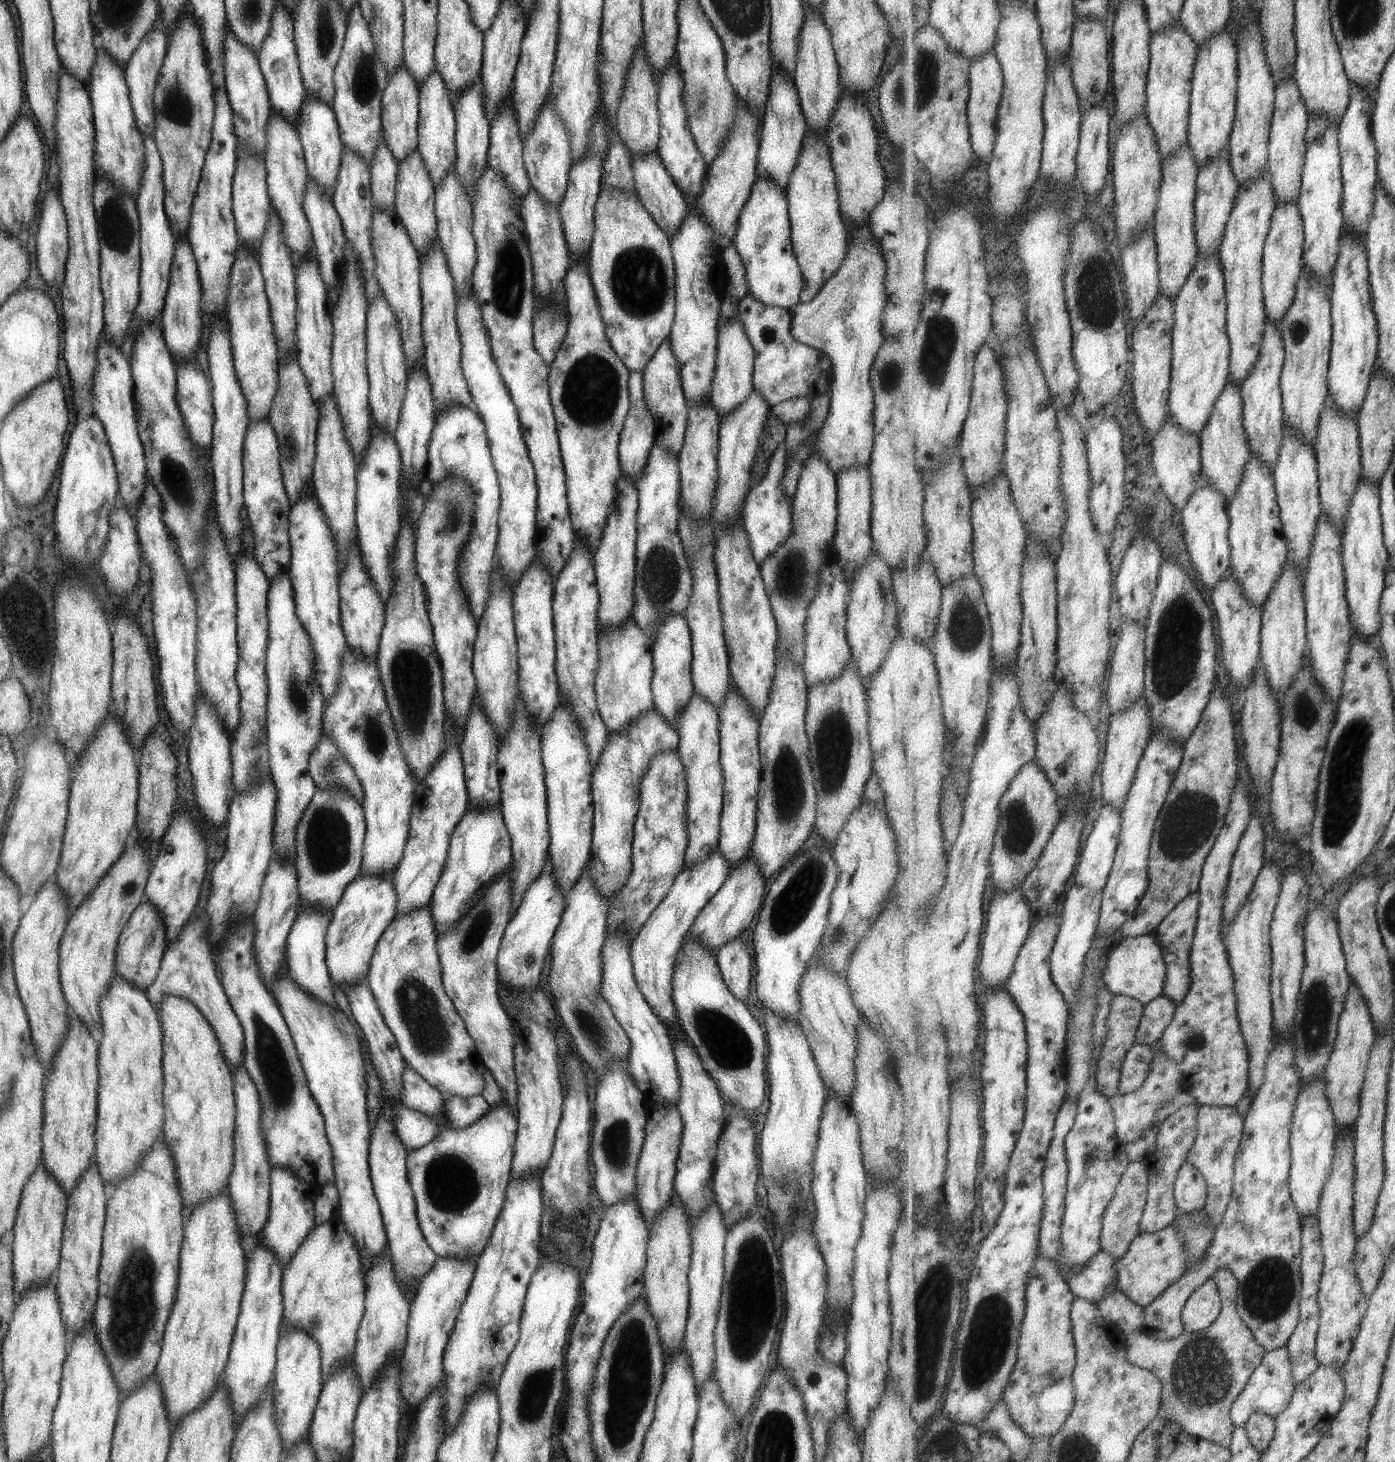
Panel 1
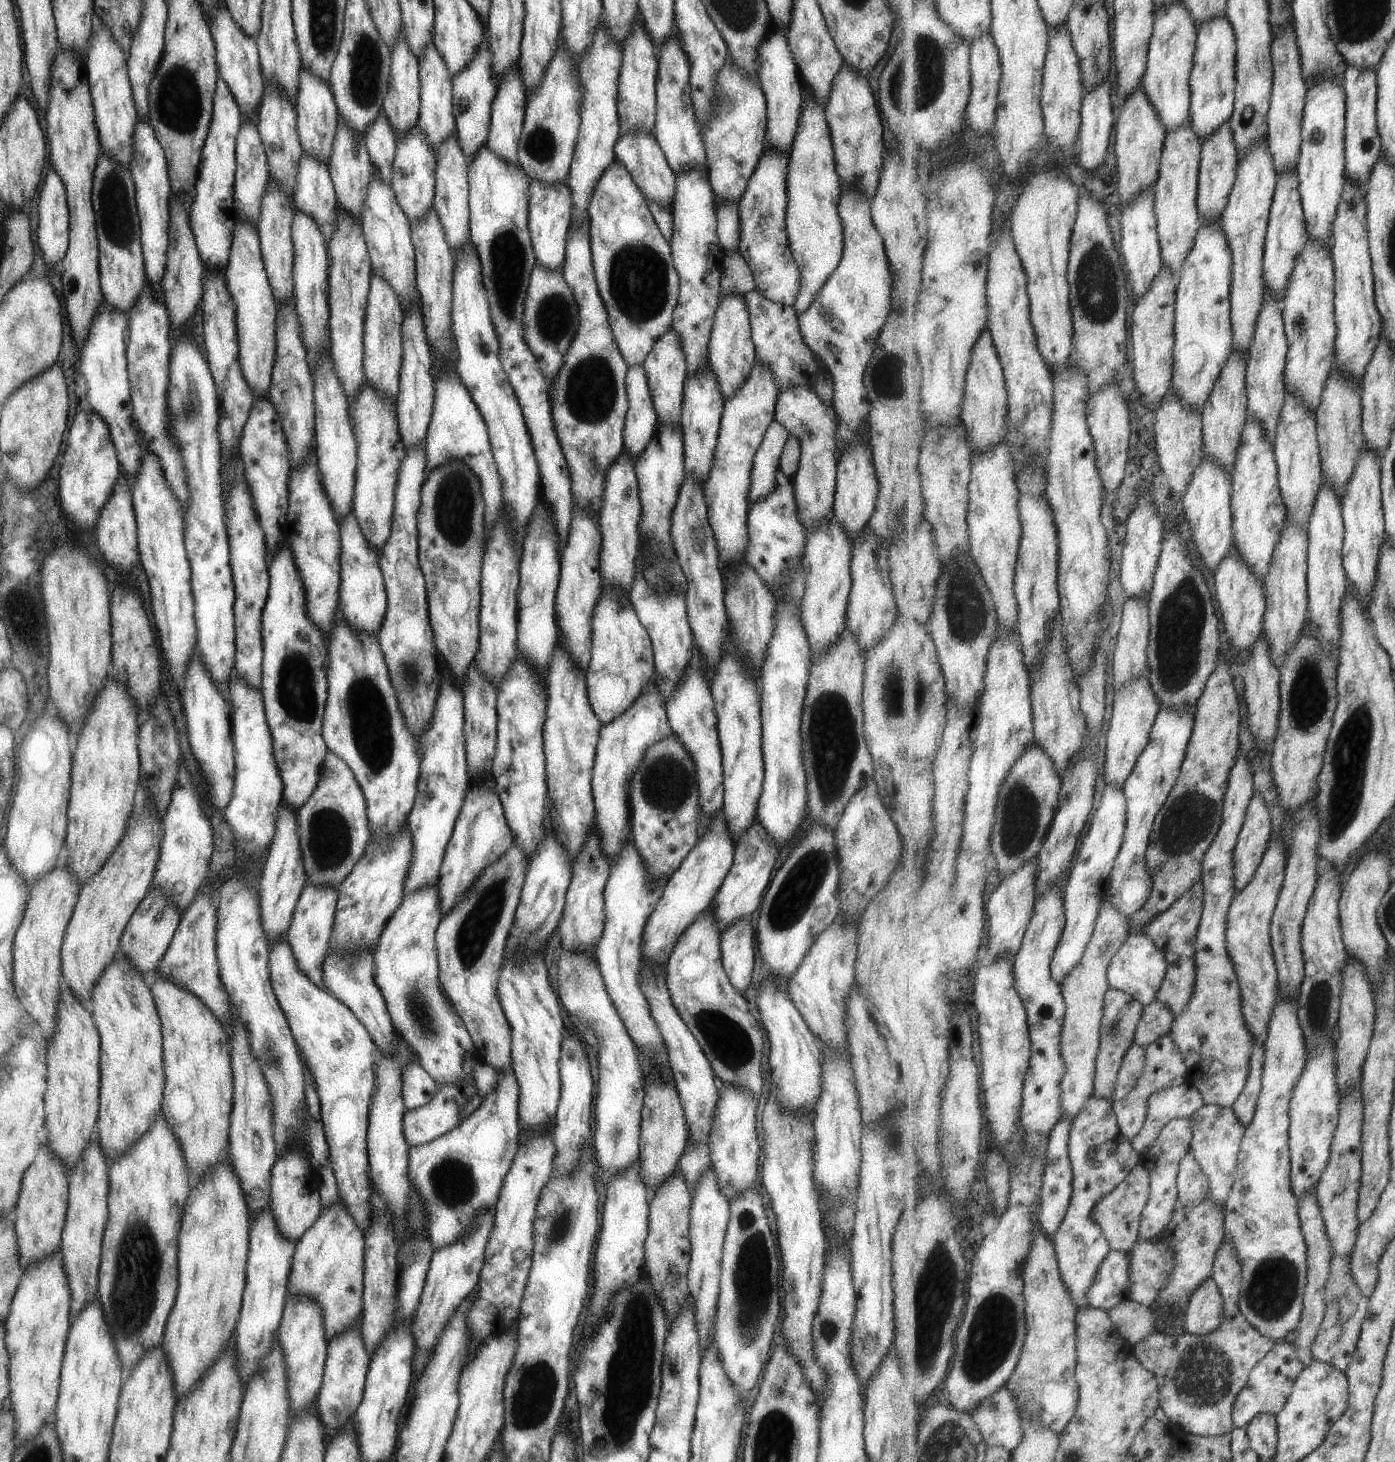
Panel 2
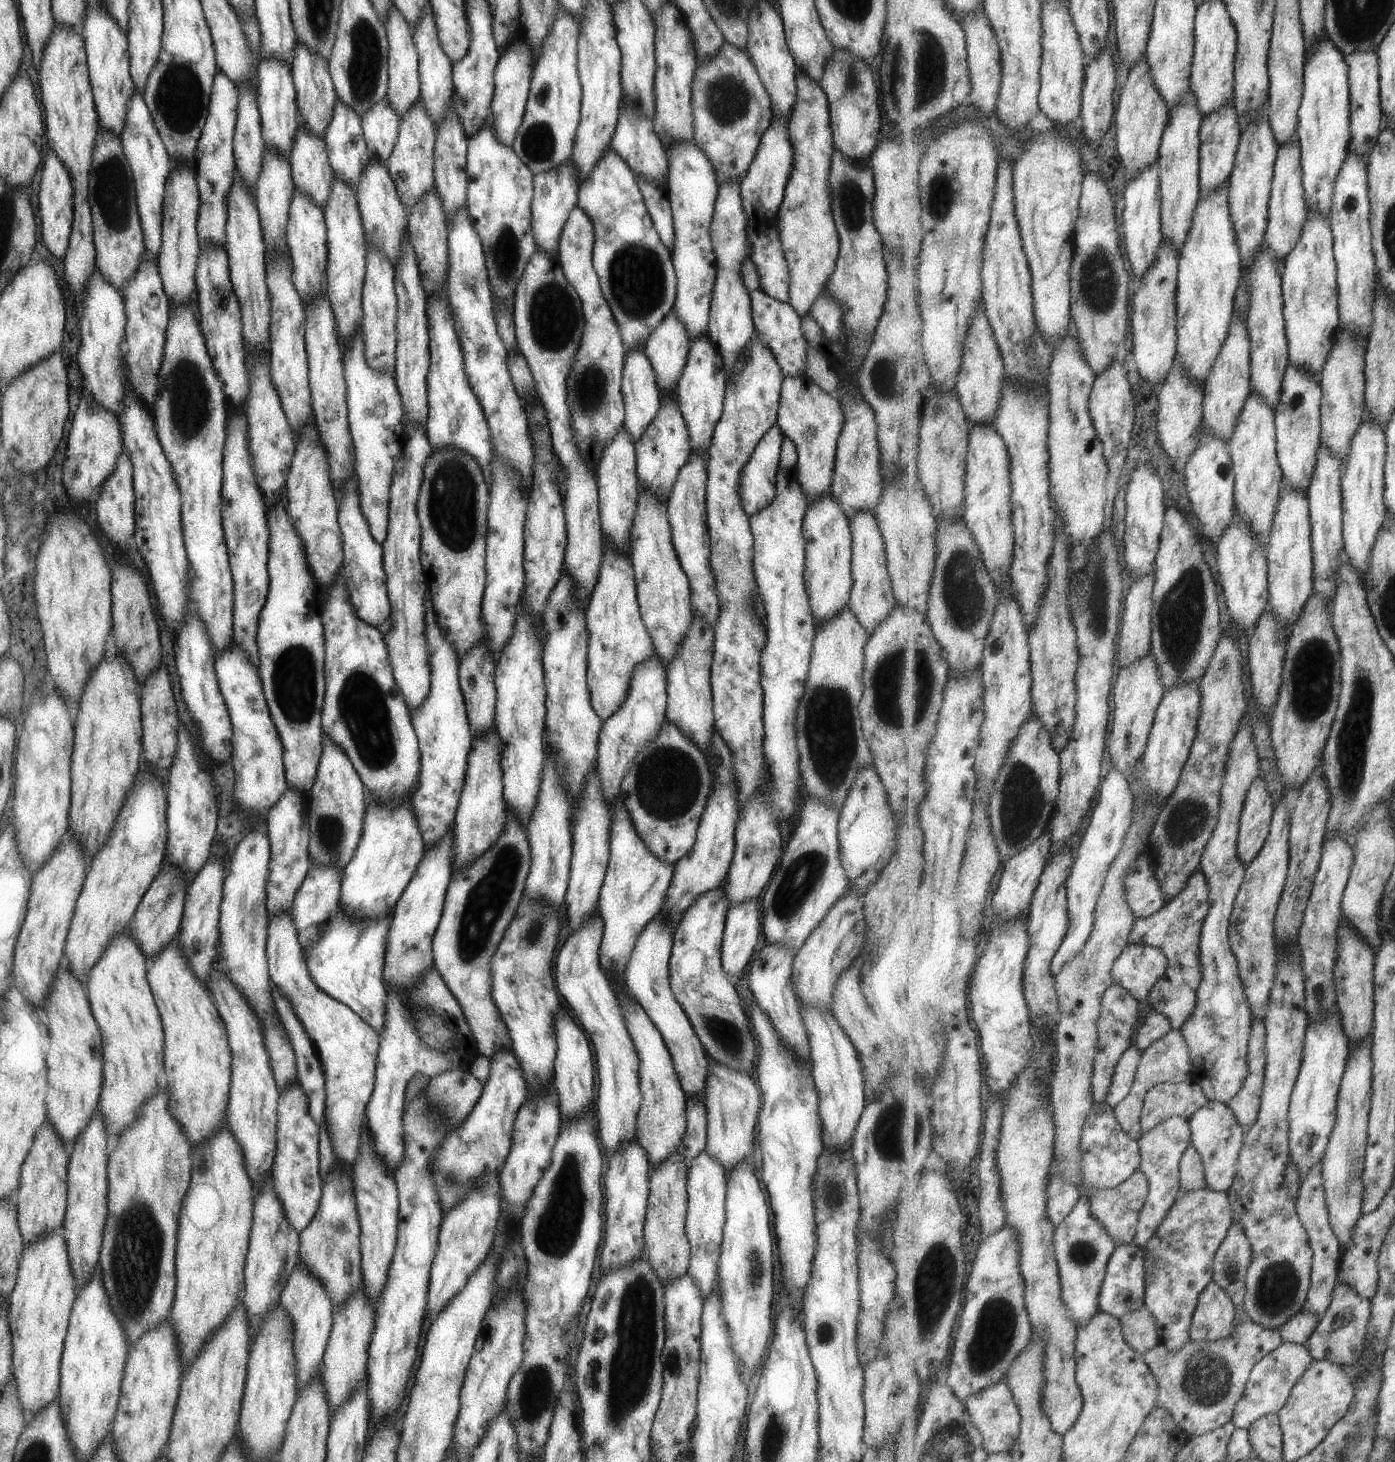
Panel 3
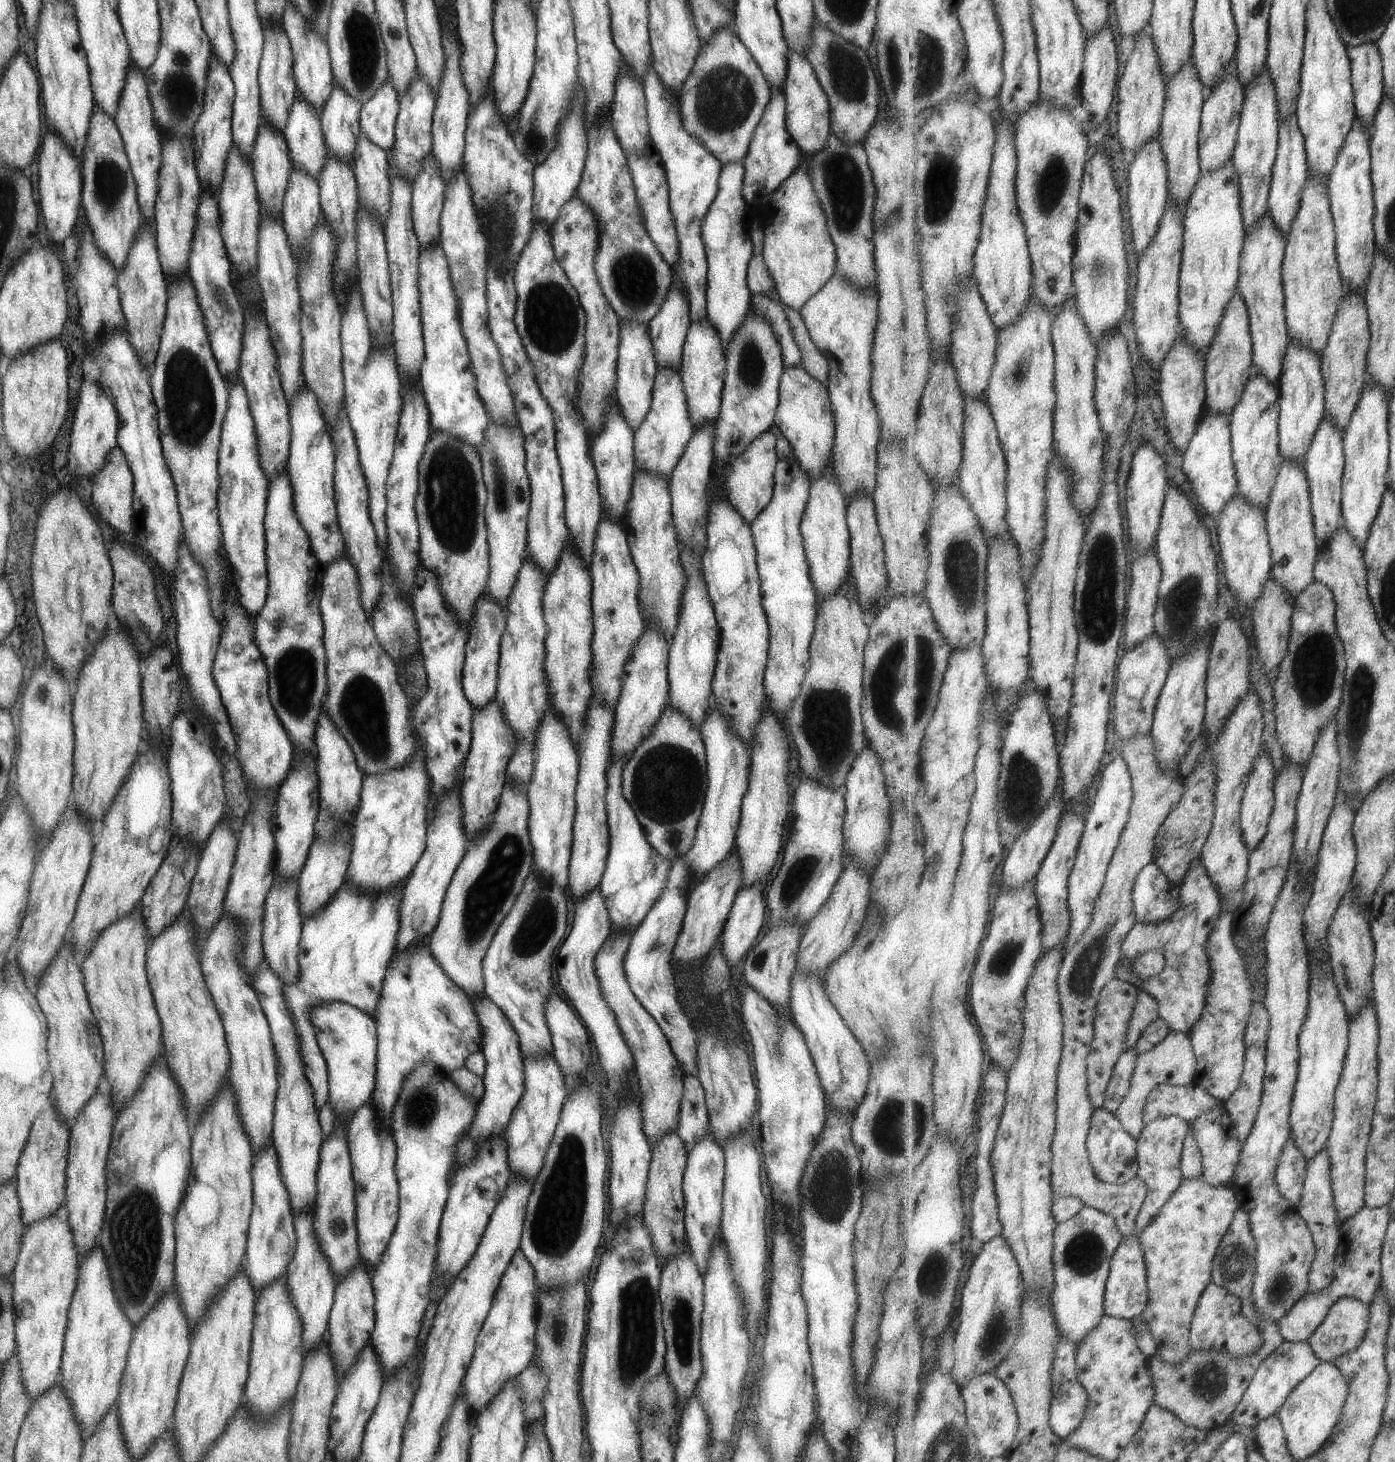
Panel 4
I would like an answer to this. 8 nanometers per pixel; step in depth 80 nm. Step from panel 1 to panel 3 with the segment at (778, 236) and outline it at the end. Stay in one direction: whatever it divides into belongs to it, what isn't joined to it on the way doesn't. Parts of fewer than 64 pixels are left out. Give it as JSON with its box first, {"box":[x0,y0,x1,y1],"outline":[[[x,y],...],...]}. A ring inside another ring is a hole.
{"box":[739,118,793,303],"outline":[[[770,118],[770,123],[760,136],[755,156],[739,184],[742,209],[746,216],[746,243],[750,246],[748,259],[755,265],[759,279],[758,288],[771,298],[784,303],[788,300],[788,266],[782,257],[783,251],[780,249],[780,238],[775,226],[776,214],[783,200],[784,186],[790,175],[793,158],[792,146],[787,132],[785,123],[780,119]]]}

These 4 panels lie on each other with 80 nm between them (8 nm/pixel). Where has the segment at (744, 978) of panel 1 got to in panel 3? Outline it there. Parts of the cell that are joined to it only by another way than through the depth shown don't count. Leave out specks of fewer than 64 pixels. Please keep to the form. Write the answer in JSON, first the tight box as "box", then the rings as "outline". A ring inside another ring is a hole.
{"box":[720,903,759,982],"outline":[[[739,903],[727,909],[722,930],[720,963],[731,982],[739,979],[748,967],[755,942],[759,938],[759,903]]]}

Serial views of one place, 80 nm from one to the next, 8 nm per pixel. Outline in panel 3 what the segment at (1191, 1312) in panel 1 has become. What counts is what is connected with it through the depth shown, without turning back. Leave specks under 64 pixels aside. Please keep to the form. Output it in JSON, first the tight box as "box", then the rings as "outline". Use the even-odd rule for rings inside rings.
{"box":[1190,1280,1238,1341],"outline":[[[1214,1280],[1199,1297],[1190,1328],[1191,1340],[1217,1341],[1229,1338],[1238,1329],[1234,1302]]]}

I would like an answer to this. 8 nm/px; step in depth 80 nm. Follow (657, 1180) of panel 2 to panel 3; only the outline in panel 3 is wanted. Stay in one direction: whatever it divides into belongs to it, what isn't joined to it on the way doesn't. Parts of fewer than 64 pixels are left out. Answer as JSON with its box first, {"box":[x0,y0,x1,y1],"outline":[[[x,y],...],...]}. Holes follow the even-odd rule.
{"box":[609,983,686,1170],"outline":[[[616,983],[609,984],[611,984],[613,994],[620,1004],[624,1025],[639,1057],[638,1087],[641,1093],[641,1102],[636,1114],[634,1136],[638,1145],[642,1146],[647,1153],[651,1170],[651,1168],[662,1163],[672,1151],[678,1150],[681,1135],[686,1127],[686,1094],[680,1087],[670,1054],[665,1048],[665,1043],[655,1025],[647,1018],[645,1011],[635,1000],[627,997],[625,992],[621,993],[618,990],[619,985]]]}

